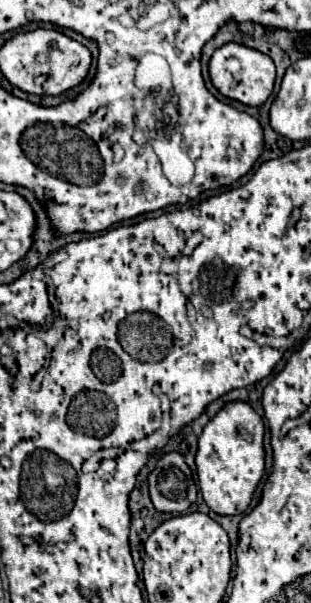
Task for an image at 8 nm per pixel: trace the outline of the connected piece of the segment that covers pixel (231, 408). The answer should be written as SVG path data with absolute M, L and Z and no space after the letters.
M242 401L228 403L208 421L198 439L198 481L206 505L218 515L240 515L248 509L254 489L264 475L264 423L262 417Z

